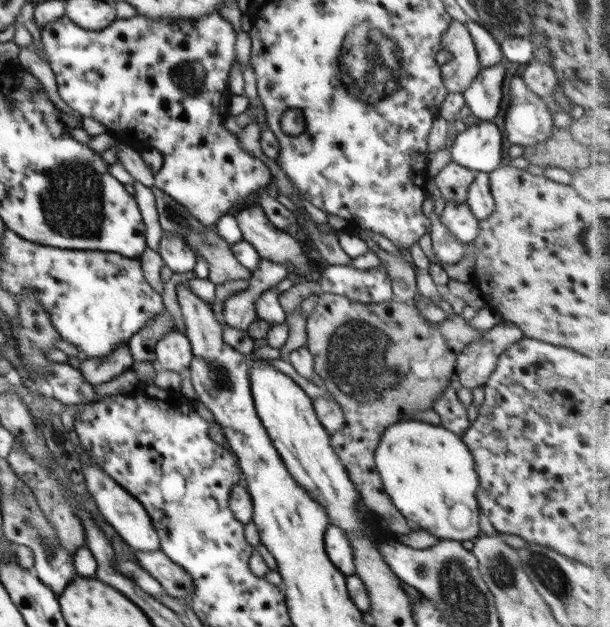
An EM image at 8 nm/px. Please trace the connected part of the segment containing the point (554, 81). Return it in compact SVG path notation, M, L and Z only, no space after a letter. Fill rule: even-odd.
M535 58L527 62L519 74L523 80L523 85L542 99L550 96L554 89L560 86L560 81L557 79L553 66L542 63Z

